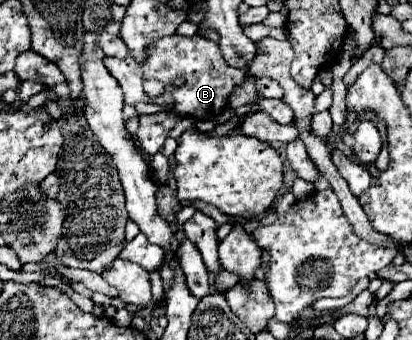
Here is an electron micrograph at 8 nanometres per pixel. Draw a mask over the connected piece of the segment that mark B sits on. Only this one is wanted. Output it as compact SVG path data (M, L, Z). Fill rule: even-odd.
M177 34L165 36L157 42L153 42L153 46L149 46L149 50L145 50L145 52L147 52L145 62L137 62L133 56L127 56L125 60L105 58L105 66L111 72L111 76L115 76L117 82L121 84L125 102L129 102L129 104L139 102L173 104L171 112L179 118L215 120L215 116L219 116L227 108L231 92L247 78L245 70L229 66L221 56L219 46L203 36L191 36L191 38L177 36ZM175 78L183 78L185 84L183 86L171 84ZM147 80L165 82L163 94L157 98L147 96L143 90L143 82L147 82Z

